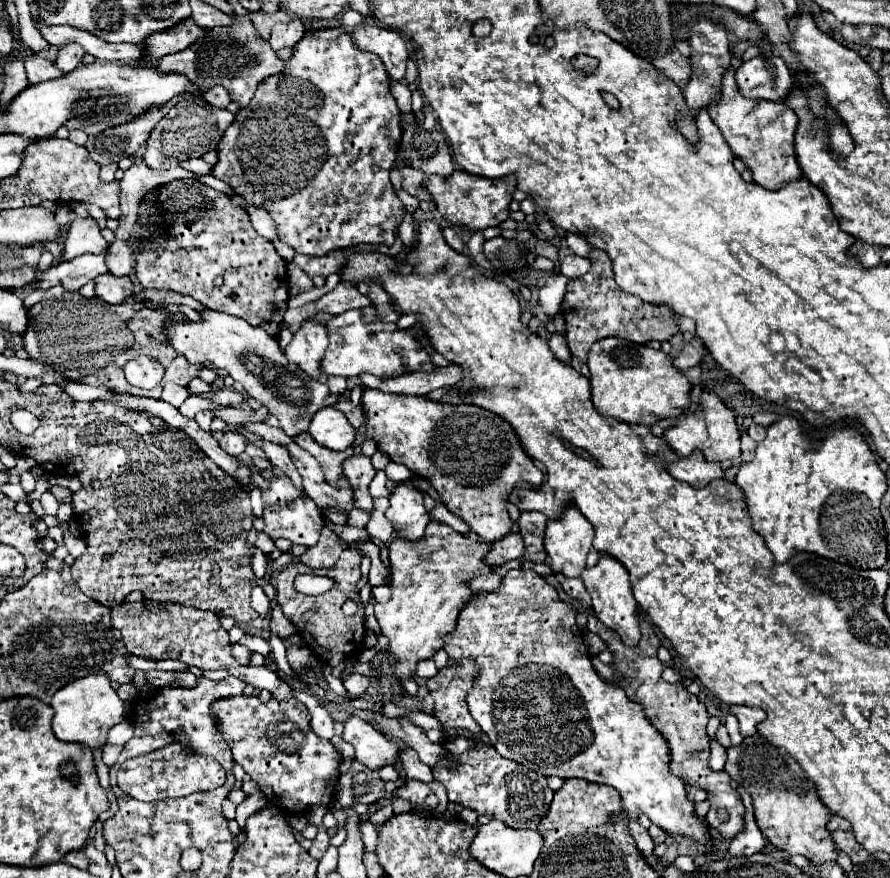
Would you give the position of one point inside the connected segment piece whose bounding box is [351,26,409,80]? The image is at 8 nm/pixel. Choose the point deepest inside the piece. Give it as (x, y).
(387, 44)

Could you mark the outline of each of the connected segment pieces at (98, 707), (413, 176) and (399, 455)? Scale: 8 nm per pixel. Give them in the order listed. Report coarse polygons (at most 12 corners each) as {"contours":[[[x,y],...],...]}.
{"contours":[[[105,674],[53,694],[53,732],[91,750],[123,720]],[[403,166],[403,190],[417,200],[431,200],[421,188],[421,170]],[[363,390],[365,436],[487,542],[543,472],[479,406]]]}

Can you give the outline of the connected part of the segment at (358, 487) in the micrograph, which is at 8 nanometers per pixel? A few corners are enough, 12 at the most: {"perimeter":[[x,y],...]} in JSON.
{"perimeter":[[355,454],[343,466],[357,510],[373,512],[371,458]]}

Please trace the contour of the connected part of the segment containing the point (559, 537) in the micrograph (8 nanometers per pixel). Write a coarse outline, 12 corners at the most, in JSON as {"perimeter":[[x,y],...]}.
{"perimeter":[[575,506],[549,520],[555,574],[579,578],[595,530]]}

